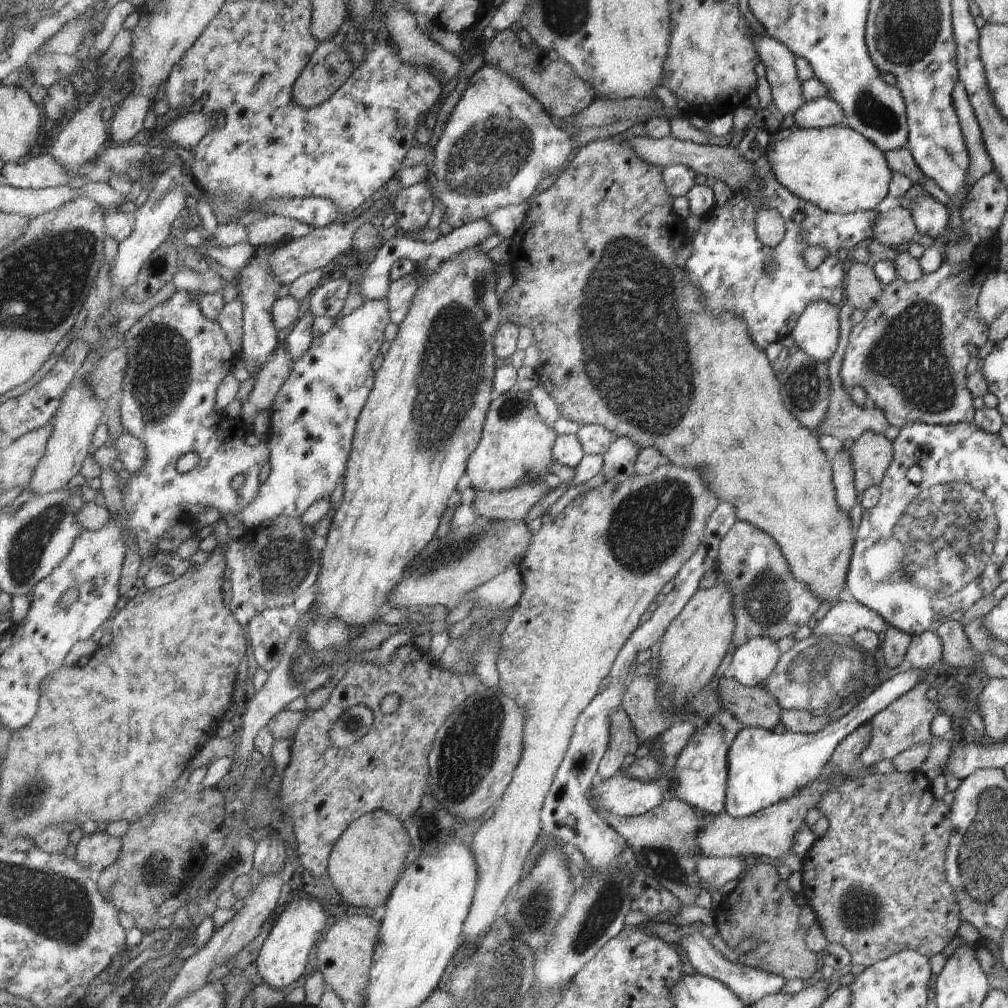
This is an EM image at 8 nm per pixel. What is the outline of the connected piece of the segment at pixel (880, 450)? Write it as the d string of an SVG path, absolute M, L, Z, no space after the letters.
M862 432L847 449L854 472L853 486L857 494L869 486L878 486L891 457L891 441L883 435L873 432Z

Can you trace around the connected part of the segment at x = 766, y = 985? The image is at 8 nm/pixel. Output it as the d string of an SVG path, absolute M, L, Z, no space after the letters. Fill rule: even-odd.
M677 924L676 926L681 934L681 939L678 941L679 948L681 948L684 958L692 965L694 970L697 973L721 981L724 985L728 985L745 1004L751 1005L762 996L779 993L787 982L785 978L771 972L765 972L761 968L751 968L751 966L730 962L717 949L713 948L709 940L701 936L699 931L693 930L692 925Z

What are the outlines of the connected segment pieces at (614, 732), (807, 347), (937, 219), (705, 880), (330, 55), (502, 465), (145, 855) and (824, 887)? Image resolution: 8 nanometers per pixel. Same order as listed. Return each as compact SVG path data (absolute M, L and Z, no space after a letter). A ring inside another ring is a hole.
M619 708L611 715L611 740L609 748L600 762L598 775L600 780L609 780L621 770L625 756L638 746L638 736L634 731L634 724L625 709Z
M813 300L803 308L790 336L807 356L823 364L835 352L838 324L838 306L825 300Z
M914 196L911 198L909 212L919 236L939 238L948 226L946 208L931 196Z
M738 856L731 858L700 857L696 864L696 873L700 877L701 888L719 890L727 882L735 880L741 872L743 860Z
M340 39L322 42L313 53L307 67L303 68L301 76L296 79L293 86L293 100L301 105L301 108L317 108L327 102L351 78L355 66L349 56L346 46Z
M516 388L500 394L491 404L481 442L468 462L466 472L476 492L503 492L533 482L545 482L555 466L553 446L558 434L541 420L528 392Z
M180 787L159 812L155 812L155 814L147 813L143 820L129 826L127 832L122 836L123 849L120 858L112 867L104 870L97 877L98 886L104 896L113 904L116 904L121 912L134 918L135 926L146 937L144 945L149 941L147 939L148 935L159 930L156 925L157 920L162 917L159 913L159 906L167 898L175 898L177 894L181 894L184 888L189 886L189 882L193 880L194 875L204 869L208 857L207 852L205 852L205 840L215 830L223 826L230 811L224 809L224 800L225 796L220 790L189 790Z
M919 770L908 773L889 772L889 774L872 774L859 778L859 780L844 779L841 784L831 786L827 792L821 794L817 809L820 816L826 818L828 822L825 834L809 846L802 856L800 875L801 875L801 895L807 900L807 906L814 912L815 920L819 924L821 933L828 943L835 942L841 944L850 954L850 963L854 969L862 969L877 961L886 959L891 955L897 954L902 950L911 949L922 954L928 959L951 942L956 935L955 931L960 924L959 906L953 898L953 890L947 884L944 872L944 852L946 850L947 838L951 827L949 820L949 807L942 800L933 798L931 794L931 781Z

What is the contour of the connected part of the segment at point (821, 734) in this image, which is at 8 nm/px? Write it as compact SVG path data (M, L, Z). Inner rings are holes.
M931 667L925 670L909 668L899 672L877 685L867 698L858 702L847 714L831 721L813 733L792 733L785 730L781 734L759 727L740 727L728 741L729 746L729 800L725 800L724 811L738 818L752 816L763 808L791 798L797 790L807 788L827 764L835 746L844 736L865 724L889 706L896 698L909 692L925 676L930 679Z

